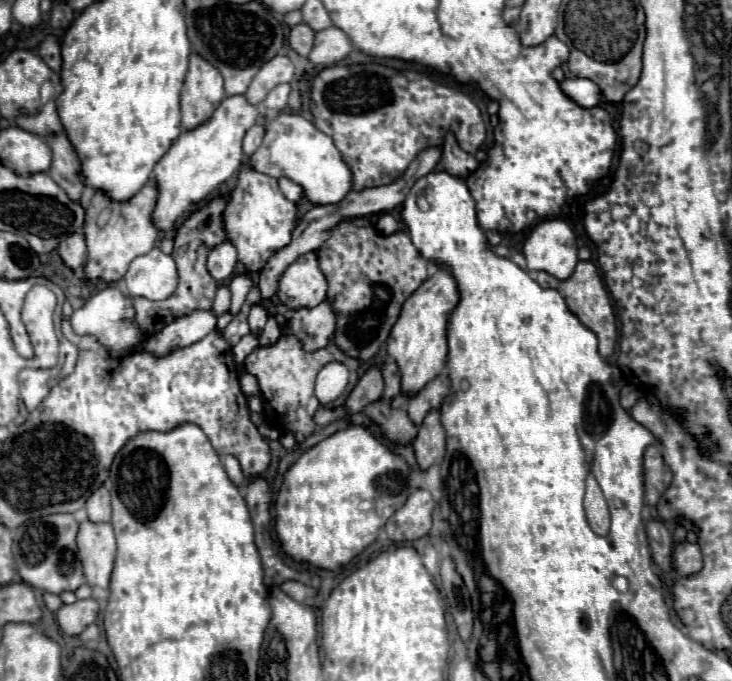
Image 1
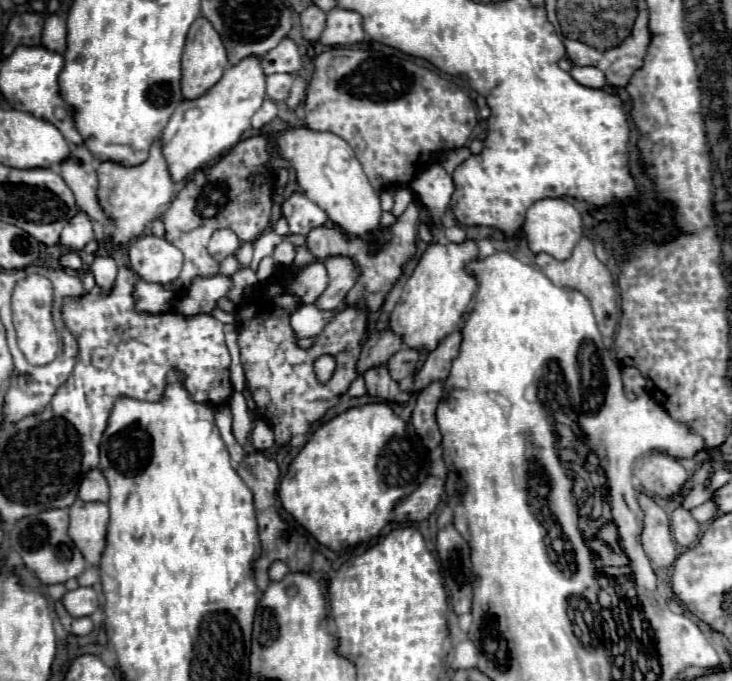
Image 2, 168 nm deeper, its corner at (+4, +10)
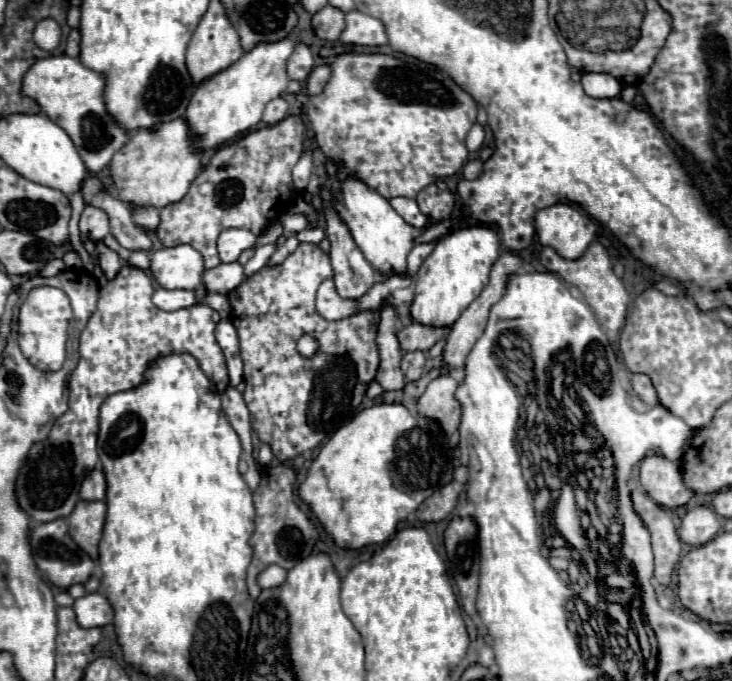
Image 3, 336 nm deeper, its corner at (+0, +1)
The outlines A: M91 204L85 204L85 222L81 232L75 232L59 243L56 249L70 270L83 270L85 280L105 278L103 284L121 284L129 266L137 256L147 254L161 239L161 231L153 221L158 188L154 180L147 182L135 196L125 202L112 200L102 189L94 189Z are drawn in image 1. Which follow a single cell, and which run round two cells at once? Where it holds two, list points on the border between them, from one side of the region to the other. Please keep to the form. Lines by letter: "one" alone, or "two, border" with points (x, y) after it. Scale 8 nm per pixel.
A: two, border (81, 231), (87, 253), (82, 265), (83, 269)

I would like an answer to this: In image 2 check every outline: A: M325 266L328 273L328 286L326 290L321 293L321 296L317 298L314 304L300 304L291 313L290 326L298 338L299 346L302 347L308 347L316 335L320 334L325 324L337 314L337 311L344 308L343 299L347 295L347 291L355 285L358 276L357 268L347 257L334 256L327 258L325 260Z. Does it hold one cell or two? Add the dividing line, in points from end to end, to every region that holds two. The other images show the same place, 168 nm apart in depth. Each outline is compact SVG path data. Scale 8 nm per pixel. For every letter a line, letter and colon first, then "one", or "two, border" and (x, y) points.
A: two, border (313, 304), (324, 311), (338, 310)

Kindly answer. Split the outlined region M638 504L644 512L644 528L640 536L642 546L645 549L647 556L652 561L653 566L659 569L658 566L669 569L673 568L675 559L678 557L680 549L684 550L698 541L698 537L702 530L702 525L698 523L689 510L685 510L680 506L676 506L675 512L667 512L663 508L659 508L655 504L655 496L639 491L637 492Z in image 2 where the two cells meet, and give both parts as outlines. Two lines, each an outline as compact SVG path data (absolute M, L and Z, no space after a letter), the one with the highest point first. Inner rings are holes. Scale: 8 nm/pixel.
M639 491L638 504L644 512L644 528L640 536L642 546L653 566L669 569L673 568L680 549L670 532L669 512L665 514L663 508L655 504L655 496Z
M676 506L675 512L669 514L670 532L679 549L684 550L698 541L702 525L698 523L689 510Z

